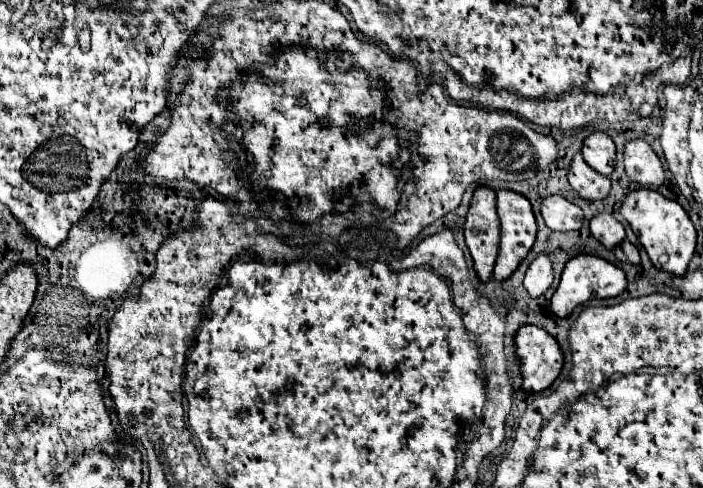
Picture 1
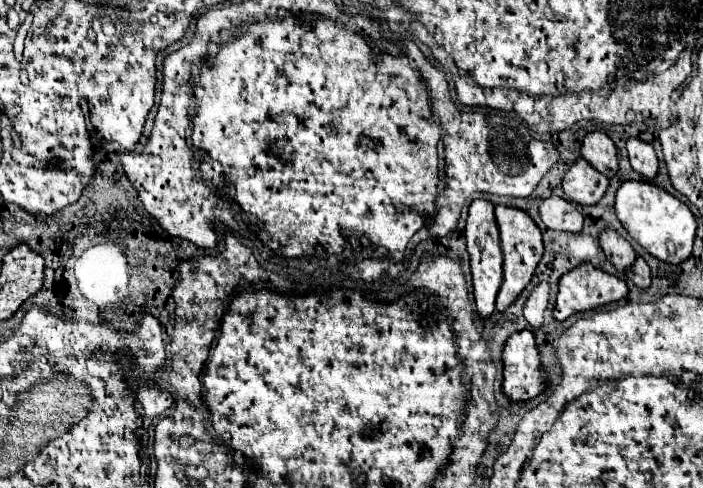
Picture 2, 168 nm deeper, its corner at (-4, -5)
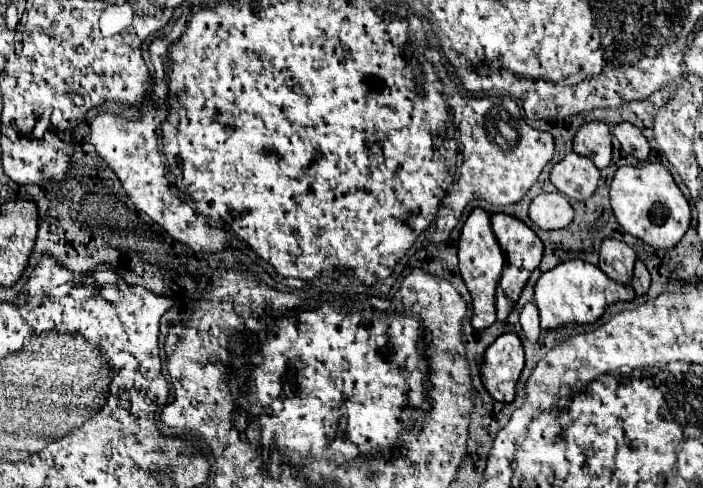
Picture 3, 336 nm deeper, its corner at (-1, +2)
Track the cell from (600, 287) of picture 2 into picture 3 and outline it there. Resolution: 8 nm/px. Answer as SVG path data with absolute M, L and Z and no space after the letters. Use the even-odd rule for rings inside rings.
M569 260L553 270L541 274L535 286L535 304L539 308L541 316L541 326L545 330L557 328L567 322L577 322L577 324L589 324L595 322L607 304L617 302L617 300L633 300L635 292L629 284L619 284L611 280L599 266L593 266L583 260Z

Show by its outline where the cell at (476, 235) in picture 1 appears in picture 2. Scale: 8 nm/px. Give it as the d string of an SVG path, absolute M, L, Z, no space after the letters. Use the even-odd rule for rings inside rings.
M476 199L470 205L468 223L464 229L468 255L470 255L470 271L472 271L472 285L474 285L474 299L476 299L476 311L482 319L492 317L494 313L494 301L496 293L502 285L502 247L498 237L498 227L494 221L494 205L486 199Z

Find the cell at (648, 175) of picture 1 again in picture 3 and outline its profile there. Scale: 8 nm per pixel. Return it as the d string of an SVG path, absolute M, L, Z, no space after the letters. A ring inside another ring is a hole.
M621 122L621 124L615 126L613 134L615 134L615 138L621 144L621 148L627 154L635 156L639 162L645 162L647 160L651 146L649 146L649 142L645 140L645 136L641 134L639 128L635 128L631 122Z

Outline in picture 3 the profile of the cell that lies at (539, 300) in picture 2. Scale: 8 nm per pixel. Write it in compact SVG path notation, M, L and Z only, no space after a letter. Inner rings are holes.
M527 302L527 304L523 306L523 310L521 310L521 318L519 318L519 320L521 320L521 326L523 326L527 338L529 338L531 342L535 342L535 340L539 338L539 334L541 334L539 314L537 314L537 306L535 306L535 302Z

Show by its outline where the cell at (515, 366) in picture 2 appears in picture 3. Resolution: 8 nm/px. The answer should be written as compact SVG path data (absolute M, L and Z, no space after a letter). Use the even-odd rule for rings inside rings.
M515 332L501 334L485 352L481 378L487 392L499 402L515 400L515 386L525 366L521 338Z

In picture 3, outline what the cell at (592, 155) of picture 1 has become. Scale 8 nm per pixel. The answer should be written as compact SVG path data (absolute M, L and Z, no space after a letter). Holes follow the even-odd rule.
M605 122L583 124L573 140L577 154L589 156L597 168L607 168L611 162L611 136Z

